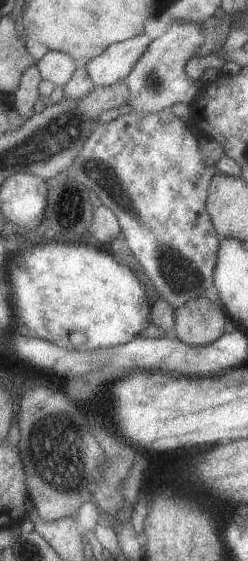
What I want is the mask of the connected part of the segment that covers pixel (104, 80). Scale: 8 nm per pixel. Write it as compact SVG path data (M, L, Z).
M148 33L111 44L97 58L86 61L91 79L96 86L108 86L126 78L151 43Z

